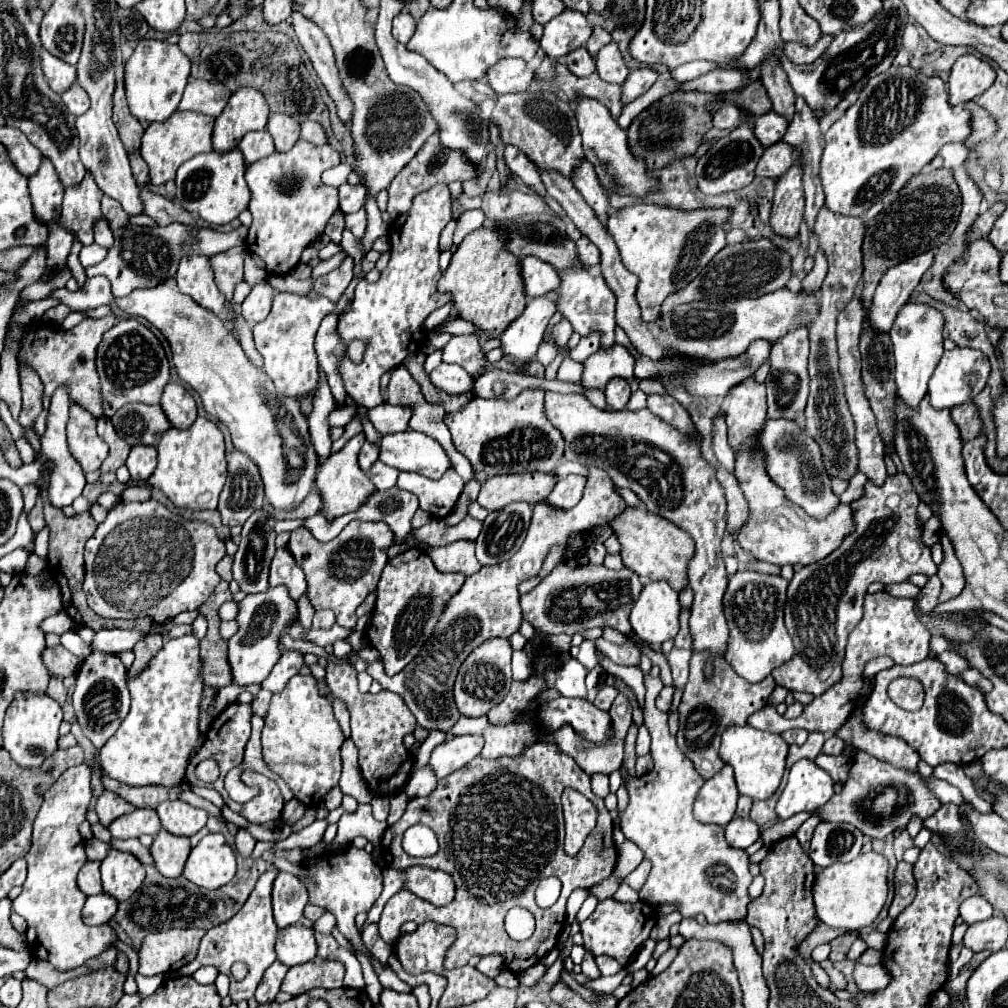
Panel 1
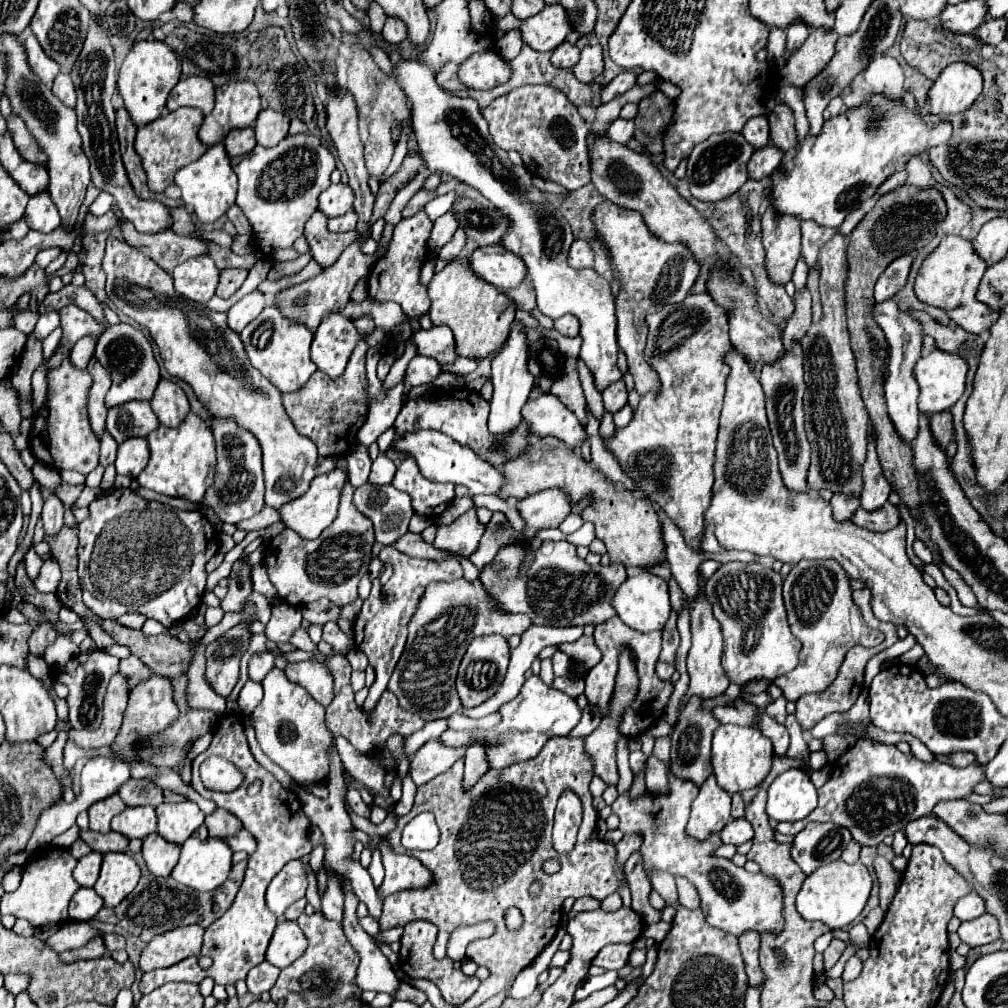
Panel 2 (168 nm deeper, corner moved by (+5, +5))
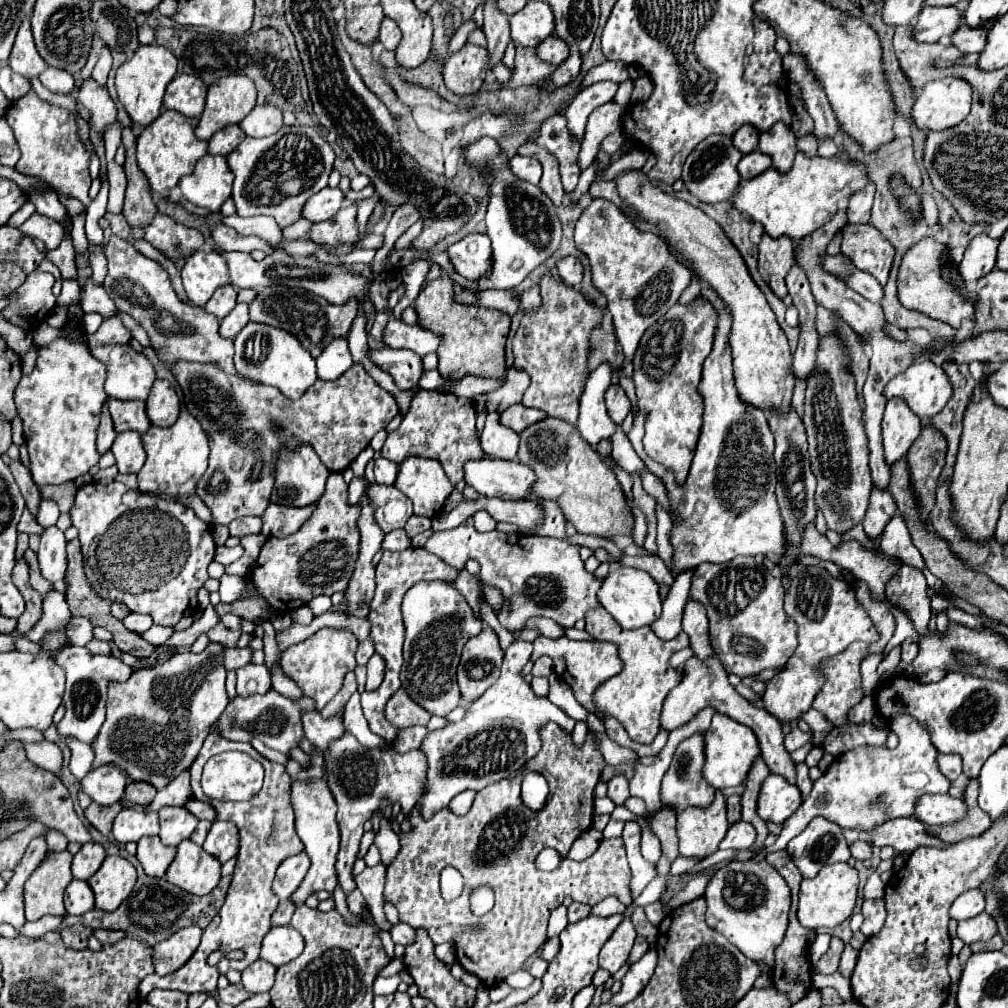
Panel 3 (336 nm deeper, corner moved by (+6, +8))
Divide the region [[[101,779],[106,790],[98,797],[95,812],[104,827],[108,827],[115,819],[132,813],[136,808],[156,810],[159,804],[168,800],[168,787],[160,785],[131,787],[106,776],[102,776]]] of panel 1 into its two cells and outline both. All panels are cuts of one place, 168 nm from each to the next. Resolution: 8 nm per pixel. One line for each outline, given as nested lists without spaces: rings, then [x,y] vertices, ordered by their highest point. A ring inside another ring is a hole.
[[[102,776],[102,785],[107,791],[116,793],[123,800],[127,801],[135,808],[147,808],[156,810],[156,807],[168,800],[169,788],[160,785],[147,785],[141,787],[131,787],[124,785],[115,779]]]
[[[105,790],[97,799],[95,812],[97,812],[97,817],[99,817],[98,819],[101,825],[108,827],[112,821],[125,814],[132,813],[135,809],[133,805],[127,803],[127,801],[123,800],[116,793]]]

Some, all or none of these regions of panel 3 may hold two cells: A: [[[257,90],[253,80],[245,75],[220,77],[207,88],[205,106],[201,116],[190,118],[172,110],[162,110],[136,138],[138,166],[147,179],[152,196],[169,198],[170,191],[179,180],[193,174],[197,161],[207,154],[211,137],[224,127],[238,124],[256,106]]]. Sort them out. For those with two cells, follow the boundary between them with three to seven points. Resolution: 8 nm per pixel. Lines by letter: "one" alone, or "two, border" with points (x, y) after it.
A: two, border (198, 118), (193, 132), (200, 139), (208, 141)

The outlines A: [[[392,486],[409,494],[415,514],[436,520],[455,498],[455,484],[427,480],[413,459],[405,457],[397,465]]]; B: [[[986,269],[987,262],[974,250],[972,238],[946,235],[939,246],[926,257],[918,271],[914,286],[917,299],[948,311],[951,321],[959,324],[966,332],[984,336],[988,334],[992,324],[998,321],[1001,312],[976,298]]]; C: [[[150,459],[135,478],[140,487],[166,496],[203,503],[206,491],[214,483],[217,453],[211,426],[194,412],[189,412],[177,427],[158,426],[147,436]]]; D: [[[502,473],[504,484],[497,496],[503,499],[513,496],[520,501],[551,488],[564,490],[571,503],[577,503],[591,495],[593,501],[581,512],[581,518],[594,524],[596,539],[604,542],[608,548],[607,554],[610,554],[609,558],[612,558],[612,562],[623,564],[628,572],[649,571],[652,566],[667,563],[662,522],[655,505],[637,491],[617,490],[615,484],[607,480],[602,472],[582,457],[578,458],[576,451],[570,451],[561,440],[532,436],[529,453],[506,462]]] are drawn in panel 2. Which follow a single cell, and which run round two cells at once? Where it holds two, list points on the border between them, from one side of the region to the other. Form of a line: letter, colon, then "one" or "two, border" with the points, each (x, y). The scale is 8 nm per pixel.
A: one
B: one
C: one
D: one

